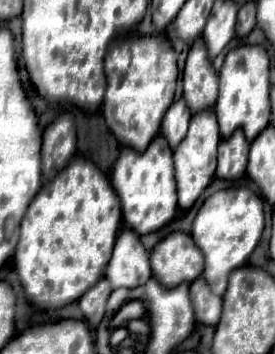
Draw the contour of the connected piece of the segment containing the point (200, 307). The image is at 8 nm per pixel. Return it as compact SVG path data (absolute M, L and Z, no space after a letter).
M201 277L191 283L191 301L195 309L195 319L201 325L217 325L221 317L223 299L217 297Z

